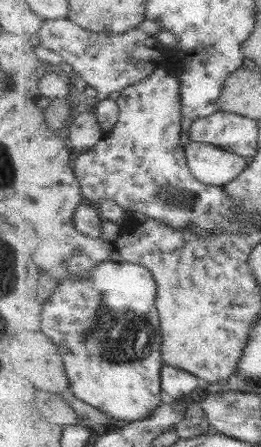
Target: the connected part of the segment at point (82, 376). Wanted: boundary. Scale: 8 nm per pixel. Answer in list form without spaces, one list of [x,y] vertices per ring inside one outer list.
[[[122,260],[97,265],[82,278],[67,278],[53,288],[43,308],[43,333],[55,339],[79,399],[104,411],[112,419],[135,422],[149,418],[162,405],[161,321],[155,307],[157,281],[143,265]]]

